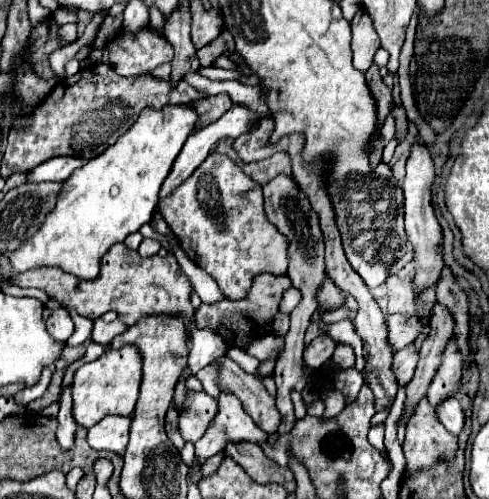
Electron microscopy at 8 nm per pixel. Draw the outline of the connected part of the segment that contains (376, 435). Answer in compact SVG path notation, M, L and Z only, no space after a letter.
M378 424L369 430L368 441L378 449L384 457L387 456L384 445L384 424Z

